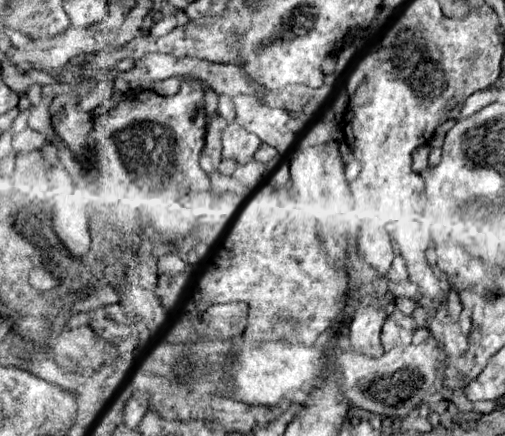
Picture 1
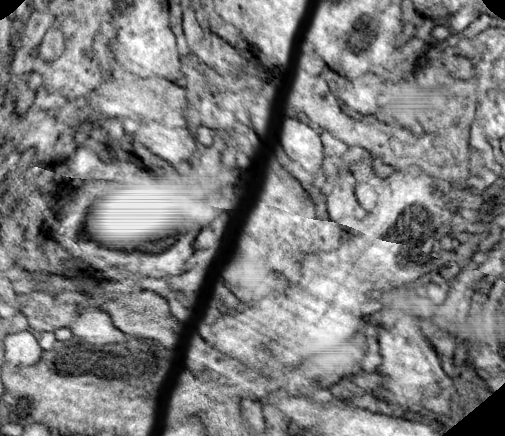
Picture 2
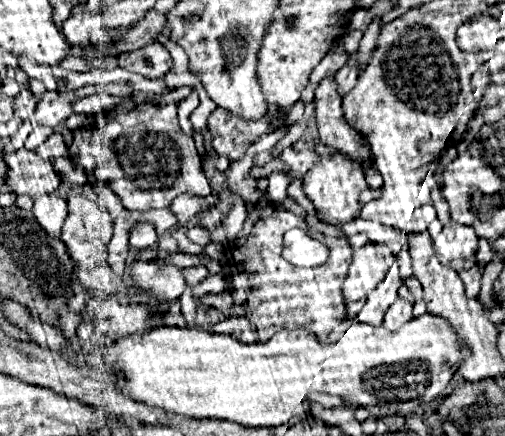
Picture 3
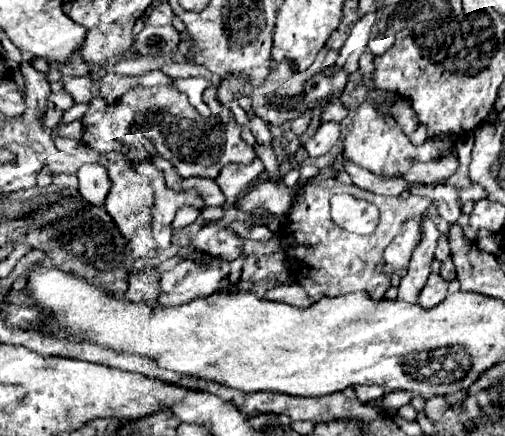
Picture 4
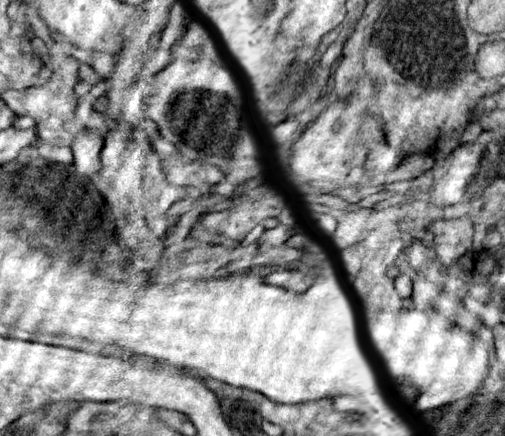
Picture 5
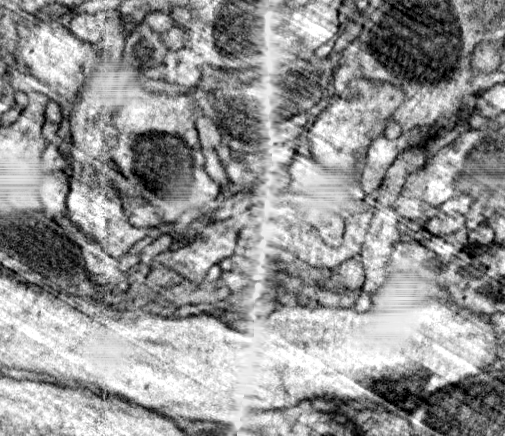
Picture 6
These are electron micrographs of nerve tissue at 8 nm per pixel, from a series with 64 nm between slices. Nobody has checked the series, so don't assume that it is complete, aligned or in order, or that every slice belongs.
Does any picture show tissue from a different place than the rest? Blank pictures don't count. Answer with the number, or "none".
none

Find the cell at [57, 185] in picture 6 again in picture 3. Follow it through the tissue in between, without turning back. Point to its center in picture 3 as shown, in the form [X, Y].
[51, 211]

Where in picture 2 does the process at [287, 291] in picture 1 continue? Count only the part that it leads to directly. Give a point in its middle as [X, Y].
[278, 233]

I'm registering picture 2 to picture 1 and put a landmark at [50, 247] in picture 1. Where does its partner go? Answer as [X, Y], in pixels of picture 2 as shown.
[96, 363]

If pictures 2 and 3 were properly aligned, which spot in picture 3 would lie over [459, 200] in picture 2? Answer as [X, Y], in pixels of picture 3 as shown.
[457, 385]

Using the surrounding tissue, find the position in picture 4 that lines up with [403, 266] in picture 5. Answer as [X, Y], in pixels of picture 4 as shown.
[445, 254]

